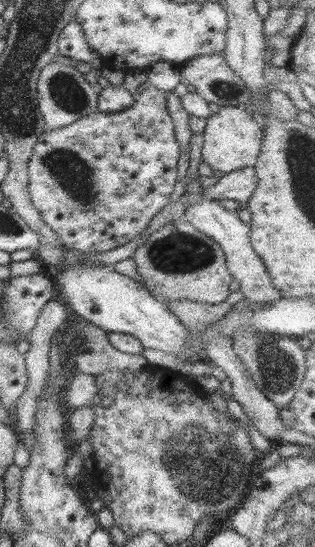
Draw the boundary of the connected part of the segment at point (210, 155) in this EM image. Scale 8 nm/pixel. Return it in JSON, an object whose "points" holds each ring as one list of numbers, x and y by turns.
{"points":[[224,106,219,112,210,115,204,128,204,144,202,148,203,162,213,171,225,174,255,167,263,144,264,131,253,120,251,113,243,111,243,107]]}

